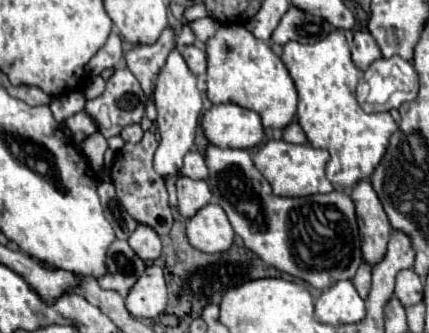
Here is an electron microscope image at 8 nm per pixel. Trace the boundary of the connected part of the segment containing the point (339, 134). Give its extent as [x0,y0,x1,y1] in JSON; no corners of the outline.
[282,31,398,189]

